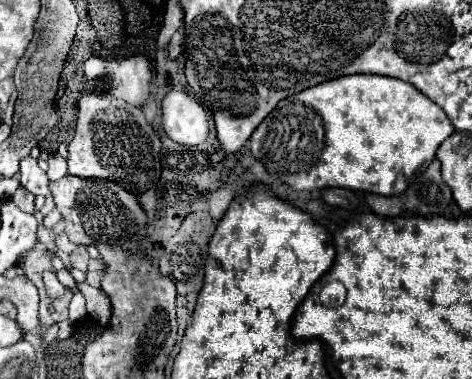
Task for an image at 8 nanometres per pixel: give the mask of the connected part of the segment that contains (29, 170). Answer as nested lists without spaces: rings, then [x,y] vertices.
[[[27,155],[27,157],[21,159],[19,181],[33,195],[45,195],[45,197],[51,195],[51,191],[49,191],[49,179],[47,179],[45,171],[39,169],[37,159],[33,159],[31,155]]]

